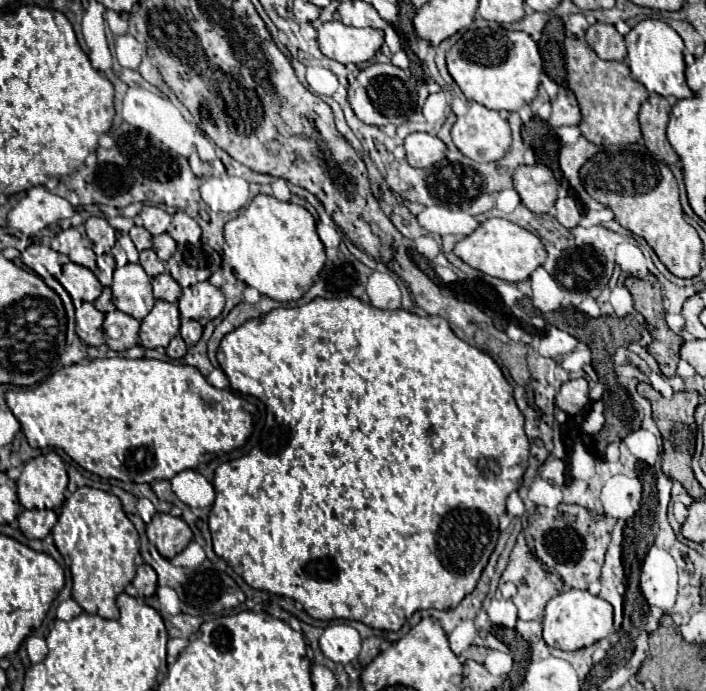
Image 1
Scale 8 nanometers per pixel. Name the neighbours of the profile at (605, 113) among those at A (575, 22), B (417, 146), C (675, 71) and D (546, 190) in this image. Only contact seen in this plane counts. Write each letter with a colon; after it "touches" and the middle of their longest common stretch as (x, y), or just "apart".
A: touches (575, 36)
B: apart
C: touches (635, 79)
D: apart

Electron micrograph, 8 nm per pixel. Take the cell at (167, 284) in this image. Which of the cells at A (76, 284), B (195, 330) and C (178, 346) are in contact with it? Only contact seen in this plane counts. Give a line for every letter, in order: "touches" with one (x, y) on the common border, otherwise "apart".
A: apart
B: apart
C: apart

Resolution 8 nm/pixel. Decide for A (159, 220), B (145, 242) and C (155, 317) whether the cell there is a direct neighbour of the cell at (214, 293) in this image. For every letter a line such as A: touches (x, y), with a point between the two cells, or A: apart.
A: apart
B: apart
C: touches (178, 310)

